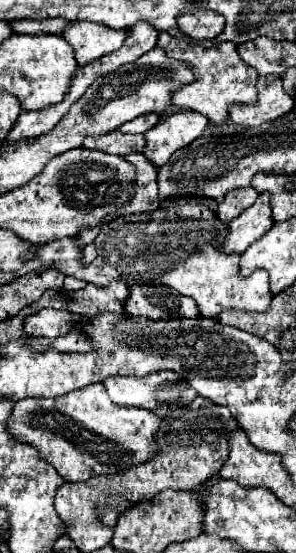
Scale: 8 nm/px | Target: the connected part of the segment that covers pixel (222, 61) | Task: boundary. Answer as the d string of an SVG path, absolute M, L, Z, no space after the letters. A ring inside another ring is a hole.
M159 32L157 46L165 50L167 56L187 62L195 70L193 84L187 84L173 92L173 104L181 110L195 110L205 114L213 124L223 124L227 120L227 106L229 104L253 104L257 100L257 70L251 66L245 66L237 54L237 46L233 42L215 44L211 48L203 48L199 44L187 42L183 38L175 38L171 34Z

